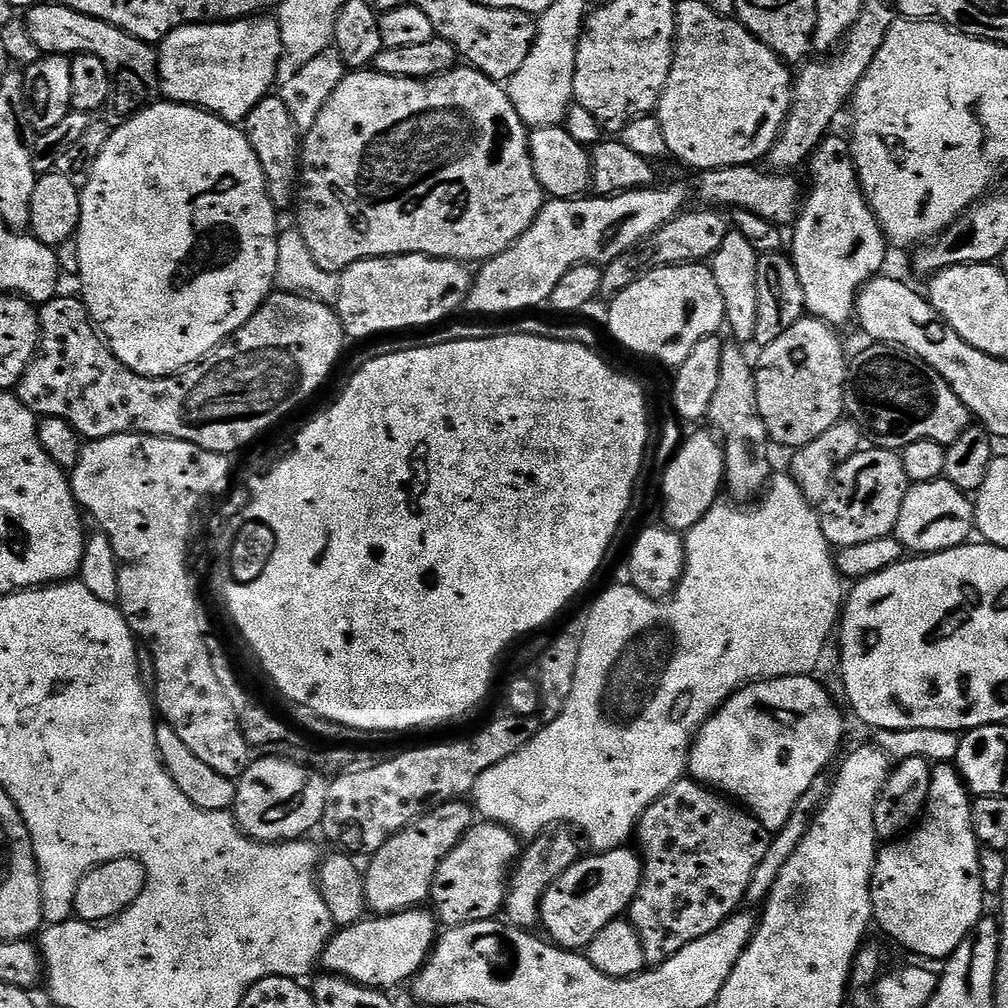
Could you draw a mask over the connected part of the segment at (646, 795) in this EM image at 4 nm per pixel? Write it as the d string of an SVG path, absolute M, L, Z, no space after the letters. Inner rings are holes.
M788 474L773 475L762 498L747 506L736 502L727 503L717 502L704 515L702 522L688 529L684 536L686 566L680 583L671 596L666 596L663 600L652 600L632 587L631 583L623 582L624 584L606 589L593 602L592 609L584 620L584 632L579 633L580 653L578 670L574 674L574 690L570 690L570 698L562 714L547 721L535 738L522 746L522 750L518 750L518 754L510 754L510 758L498 762L498 766L490 766L490 770L486 770L486 774L482 774L472 787L470 796L471 799L476 799L475 811L479 815L481 812L485 821L502 824L521 838L535 838L553 826L571 826L584 840L588 839L588 844L592 847L589 849L593 853L623 848L633 839L636 824L645 810L658 797L666 794L670 786L685 779L688 772L688 753L692 750L692 742L700 725L705 724L735 692L757 680L773 680L779 676L807 676L817 671L815 668L824 656L828 639L831 636L833 639L846 599L846 584L836 566L833 549L822 534L819 511L805 498L796 481Z

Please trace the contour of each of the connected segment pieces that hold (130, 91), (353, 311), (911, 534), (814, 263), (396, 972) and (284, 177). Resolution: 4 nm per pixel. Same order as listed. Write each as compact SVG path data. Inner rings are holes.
M37 2L34 7L27 9L23 17L25 27L28 29L30 39L34 46L44 56L62 55L71 57L73 54L81 56L93 56L102 61L102 66L112 75L113 85L118 86L118 90L113 91L110 97L111 107L116 107L116 112L120 118L135 116L149 104L157 99L160 92L160 69L158 67L158 52L153 45L145 40L139 40L137 36L132 36L126 30L114 26L110 22L102 22L90 14L78 14L78 10L70 10L66 6L58 6L54 2Z
M422 254L374 256L359 260L339 273L340 289L334 307L351 339L353 336L356 340L364 340L379 332L424 328L462 308L474 279L468 268L467 263L459 260L443 260Z
M941 478L909 487L894 535L909 553L945 552L969 543L971 536L968 535L973 535L975 522L976 513L969 493Z
M829 134L825 136L824 141L816 147L816 151L812 154L810 161L810 169L812 168L812 189L807 189L806 195L802 200L802 207L794 221L792 232L792 249L790 255L792 264L798 270L798 282L802 282L802 290L804 291L804 306L809 317L817 320L825 320L833 326L841 326L849 319L853 319L856 310L856 298L860 294L861 288L868 283L874 276L879 276L885 271L884 259L888 256L888 248L890 249L889 241L886 239L884 231L880 229L880 223L876 220L876 216L872 213L872 207L868 204L868 200L864 197L864 191L860 188L860 179L856 173L856 165L849 155L850 144L847 139L844 140L837 134Z
M423 907L407 908L393 916L377 915L376 920L365 918L348 928L333 931L324 948L322 964L331 975L345 976L367 988L392 990L400 983L411 981L423 968L438 939L438 920Z
M276 94L265 96L262 102L258 102L258 106L254 106L254 110L250 110L244 133L248 137L255 154L257 154L259 162L262 164L267 182L267 194L272 204L278 210L291 209L299 183L300 134L294 126L294 118L290 118L290 110L286 110L286 102L282 102L279 95Z

